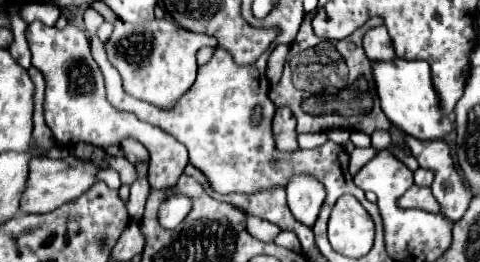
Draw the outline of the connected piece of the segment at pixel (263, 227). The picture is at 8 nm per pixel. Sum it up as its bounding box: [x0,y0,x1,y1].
[247,216,281,242]

